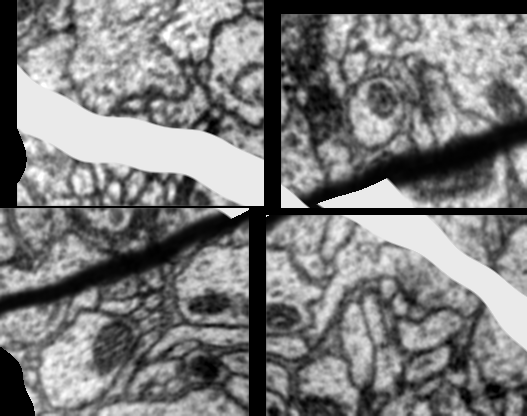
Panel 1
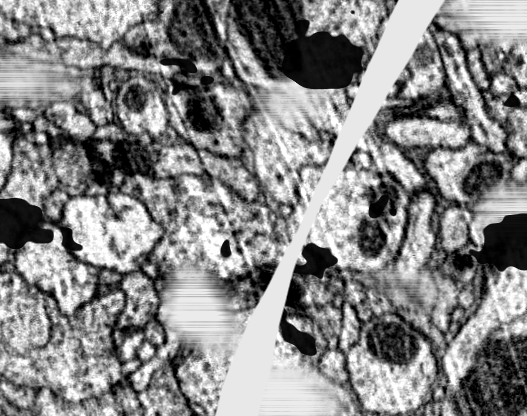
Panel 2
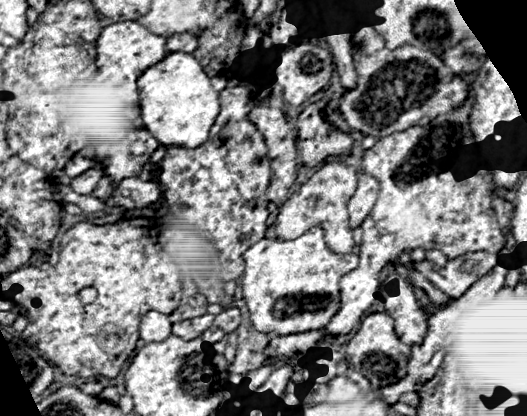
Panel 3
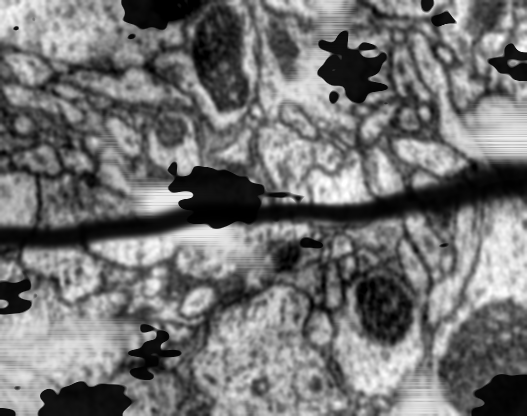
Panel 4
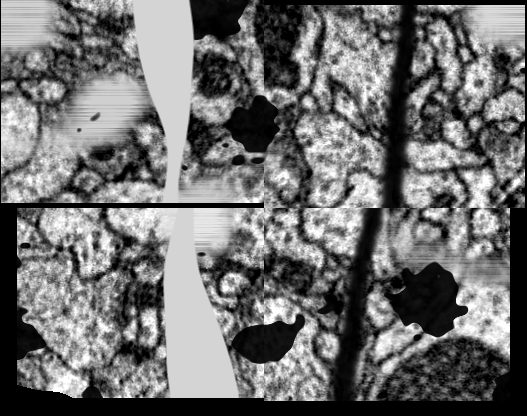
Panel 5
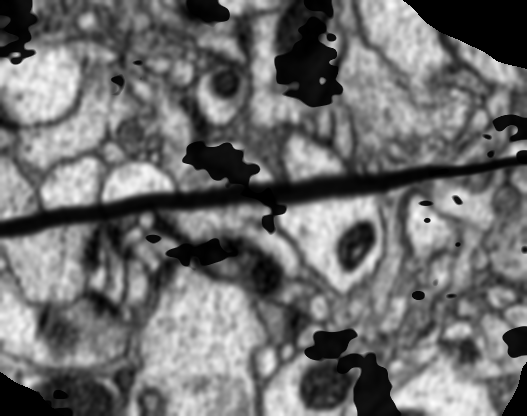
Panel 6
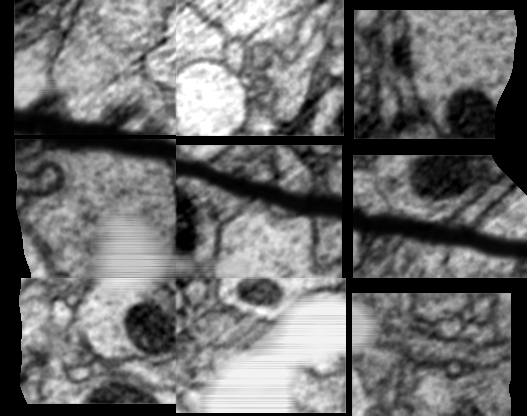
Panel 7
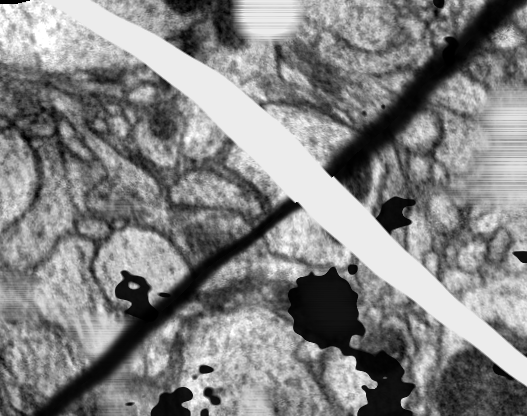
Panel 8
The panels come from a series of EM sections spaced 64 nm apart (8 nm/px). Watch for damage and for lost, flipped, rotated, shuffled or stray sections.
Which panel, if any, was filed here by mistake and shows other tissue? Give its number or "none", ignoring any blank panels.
none

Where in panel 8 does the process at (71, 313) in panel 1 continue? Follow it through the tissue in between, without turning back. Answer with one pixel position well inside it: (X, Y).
(313, 350)

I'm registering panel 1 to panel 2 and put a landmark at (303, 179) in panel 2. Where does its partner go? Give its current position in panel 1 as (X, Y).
(278, 251)

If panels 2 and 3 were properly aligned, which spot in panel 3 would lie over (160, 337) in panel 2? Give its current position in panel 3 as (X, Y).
(103, 190)

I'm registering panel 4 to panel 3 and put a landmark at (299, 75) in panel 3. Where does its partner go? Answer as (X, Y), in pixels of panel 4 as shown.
(174, 149)

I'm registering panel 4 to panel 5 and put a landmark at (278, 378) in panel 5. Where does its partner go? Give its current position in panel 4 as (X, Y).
(271, 374)

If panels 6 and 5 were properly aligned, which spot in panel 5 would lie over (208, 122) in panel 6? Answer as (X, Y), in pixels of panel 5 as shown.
(208, 124)

